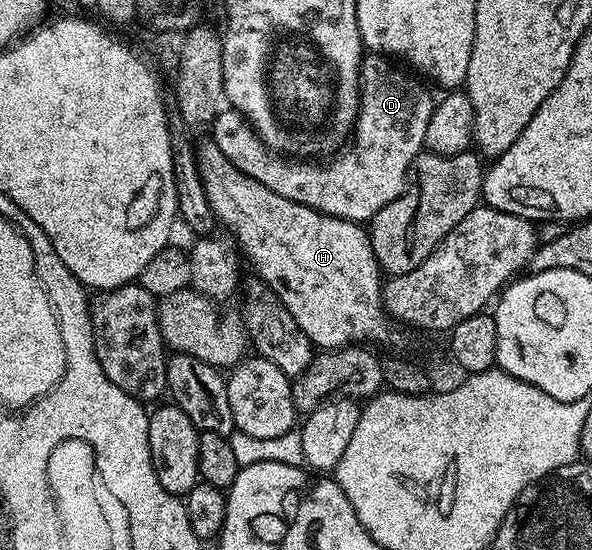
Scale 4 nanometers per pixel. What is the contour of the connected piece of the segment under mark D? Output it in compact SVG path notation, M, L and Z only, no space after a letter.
M365 54L362 64L362 102L360 113L356 116L354 138L343 150L331 156L332 163L301 161L299 158L285 157L281 152L272 150L260 140L260 134L252 128L247 117L235 109L223 112L224 135L215 136L218 149L222 149L222 157L226 157L226 161L230 161L234 169L242 169L246 177L262 181L266 189L274 189L274 193L290 197L290 201L298 201L324 215L348 219L351 223L367 224L382 208L390 205L390 201L394 201L404 192L410 165L414 157L418 157L421 151L425 150L426 125L430 125L434 106L434 98L432 99L431 93L419 83L421 80L415 74L407 75L406 72L399 71L394 64L396 63L389 61L382 54Z

